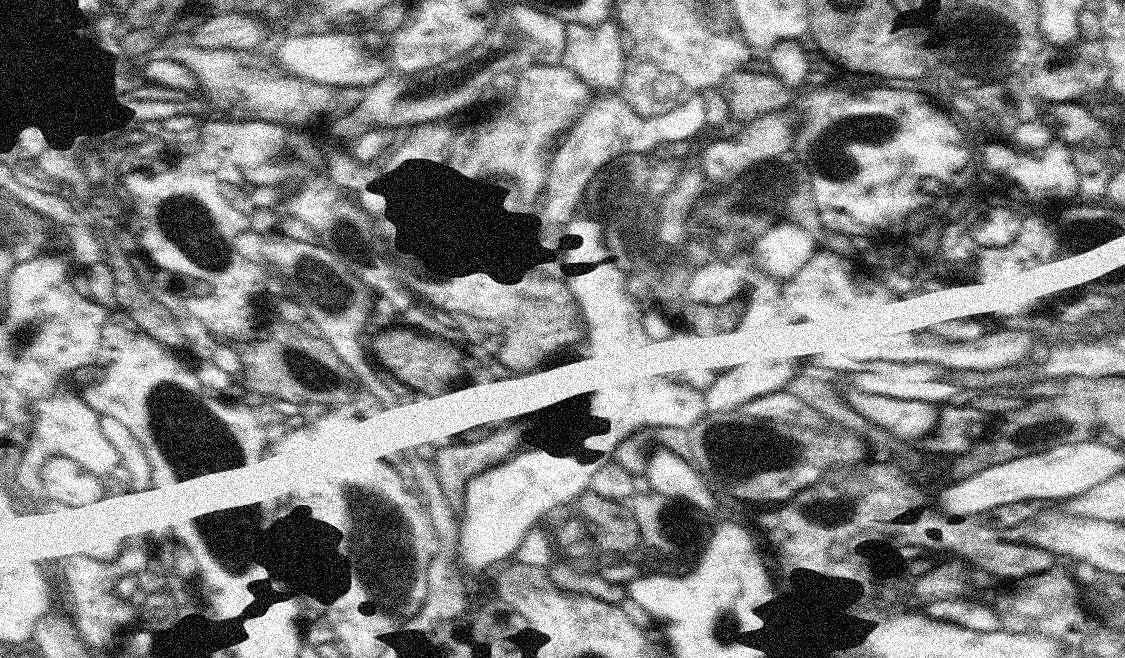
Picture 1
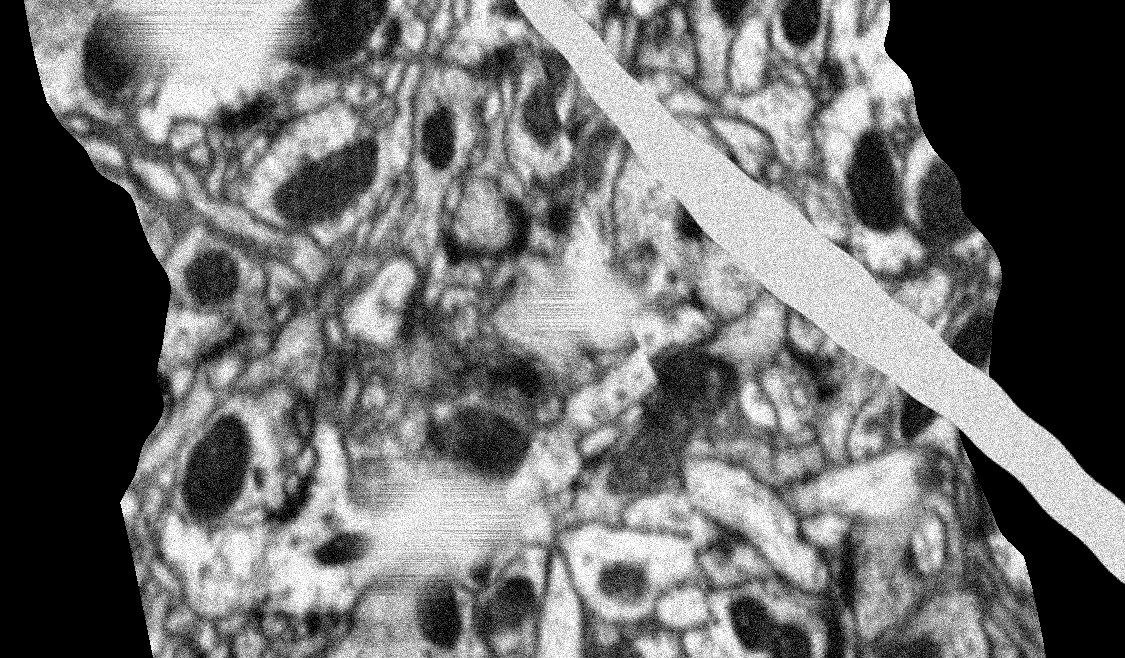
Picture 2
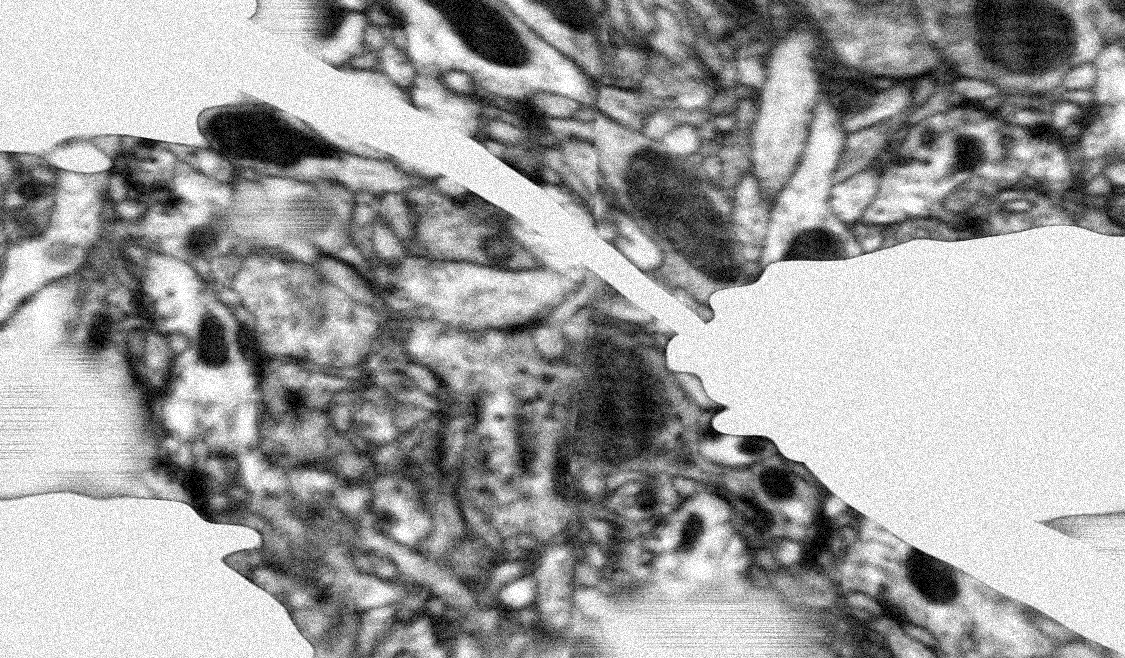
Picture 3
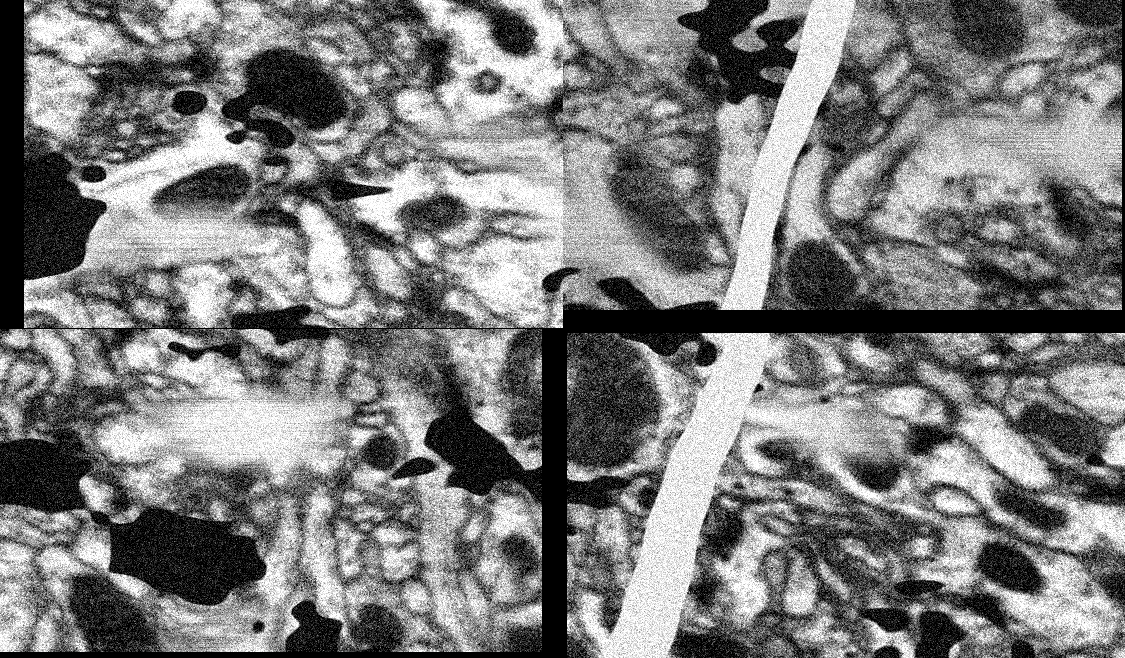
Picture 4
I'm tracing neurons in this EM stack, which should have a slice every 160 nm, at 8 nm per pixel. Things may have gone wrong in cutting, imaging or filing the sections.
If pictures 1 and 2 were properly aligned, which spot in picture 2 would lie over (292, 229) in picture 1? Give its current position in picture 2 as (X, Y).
(612, 14)

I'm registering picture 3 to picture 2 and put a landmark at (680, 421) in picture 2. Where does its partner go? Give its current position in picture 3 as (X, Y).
(691, 208)

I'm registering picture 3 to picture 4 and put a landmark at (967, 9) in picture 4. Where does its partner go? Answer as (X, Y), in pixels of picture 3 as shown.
(1003, 16)

